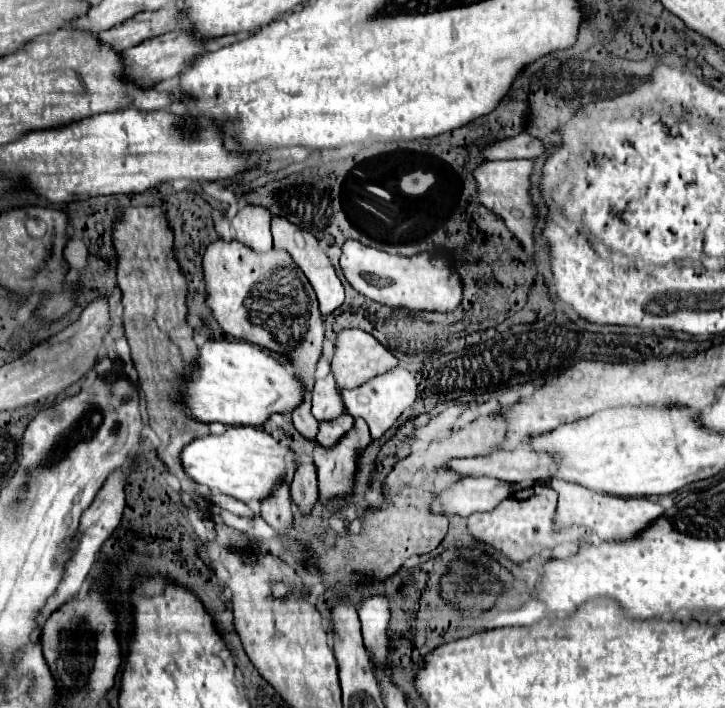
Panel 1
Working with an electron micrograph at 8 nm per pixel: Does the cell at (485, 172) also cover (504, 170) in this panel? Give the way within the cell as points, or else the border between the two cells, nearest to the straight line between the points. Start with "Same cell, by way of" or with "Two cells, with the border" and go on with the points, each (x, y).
Same cell, by way of (489, 169)

